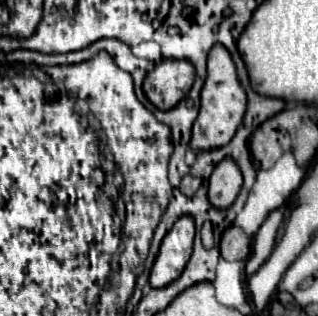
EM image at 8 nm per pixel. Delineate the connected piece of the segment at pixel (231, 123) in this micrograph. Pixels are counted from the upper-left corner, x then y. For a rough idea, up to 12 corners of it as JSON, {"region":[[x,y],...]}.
{"region":[[226,47],[208,53],[192,133],[196,151],[226,145],[246,111],[246,93]]}

